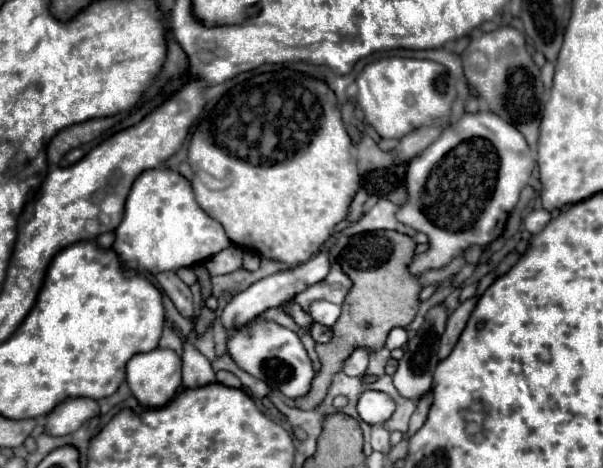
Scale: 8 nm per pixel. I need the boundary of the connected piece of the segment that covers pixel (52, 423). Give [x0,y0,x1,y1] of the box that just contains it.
[45,398,99,436]

